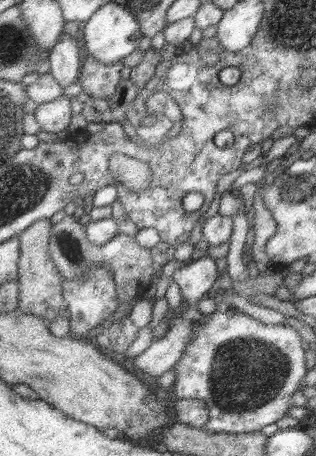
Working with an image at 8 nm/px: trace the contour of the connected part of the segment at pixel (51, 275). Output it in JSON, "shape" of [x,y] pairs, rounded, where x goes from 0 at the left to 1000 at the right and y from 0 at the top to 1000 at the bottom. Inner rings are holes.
{"shape":[[[161,482],[120,485],[57,518],[70,537],[57,612],[63,621],[60,675],[92,689],[139,697],[152,706],[180,697],[193,684],[215,682],[215,664],[203,658],[206,612],[155,555],[168,496]]]}

